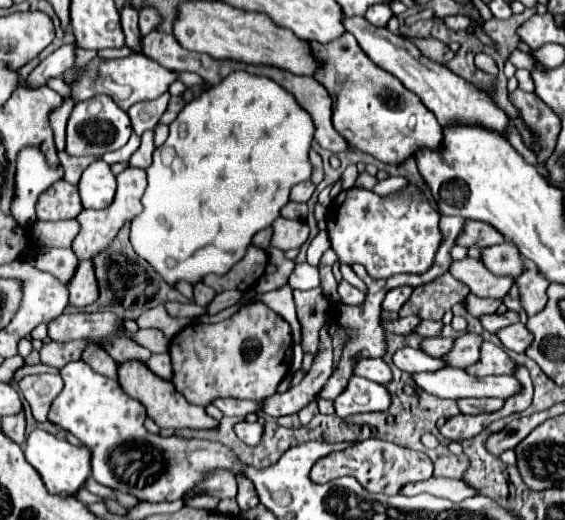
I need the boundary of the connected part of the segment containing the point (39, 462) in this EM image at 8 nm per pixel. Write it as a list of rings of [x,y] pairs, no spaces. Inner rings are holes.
[[[36,429],[28,435],[24,443],[24,455],[26,455],[26,461],[40,473],[46,489],[54,495],[64,493],[74,497],[80,489],[84,489],[86,479],[92,475],[92,467],[90,467],[92,451],[86,445],[70,445],[64,437],[50,435],[42,429]]]

